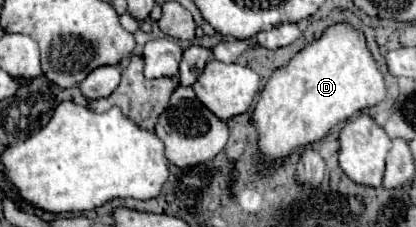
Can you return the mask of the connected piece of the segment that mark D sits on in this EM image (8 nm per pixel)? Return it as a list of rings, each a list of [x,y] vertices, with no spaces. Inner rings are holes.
[[[339,21],[327,27],[319,39],[303,47],[283,69],[277,69],[269,77],[253,113],[253,121],[259,131],[259,149],[269,159],[283,159],[285,155],[305,147],[307,143],[325,137],[329,129],[335,127],[339,121],[345,121],[347,117],[359,113],[365,107],[373,107],[381,103],[385,95],[387,95],[385,77],[379,71],[379,65],[367,47],[365,35],[355,25],[347,21]]]

